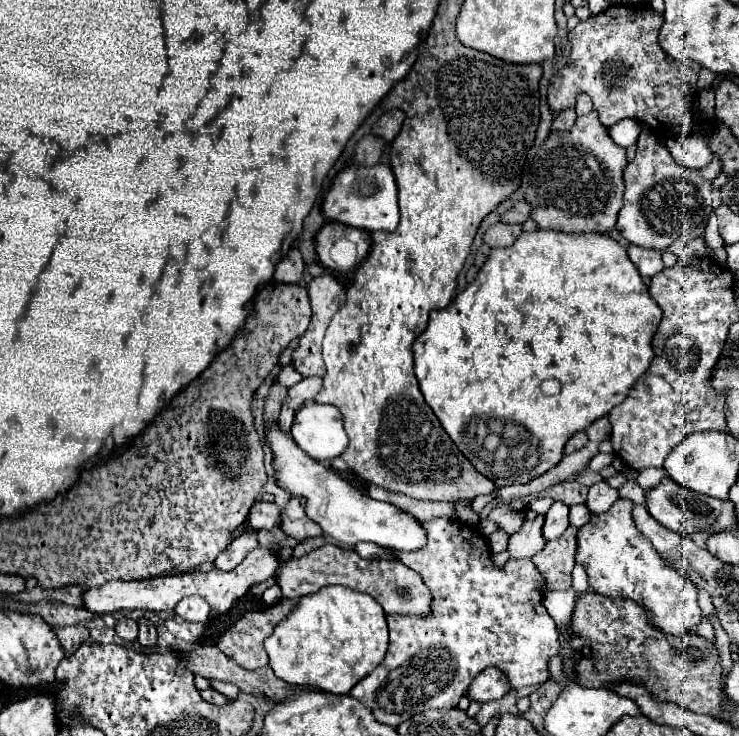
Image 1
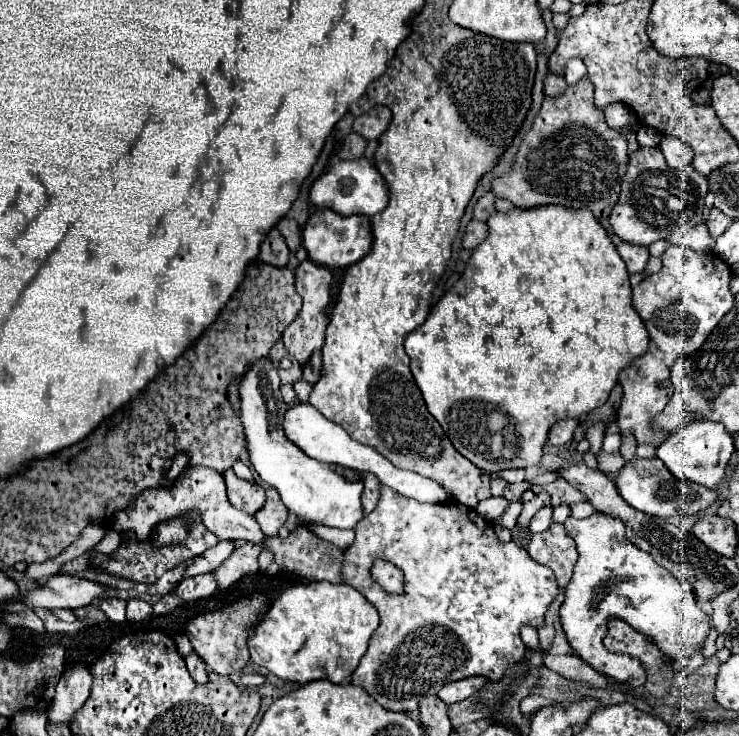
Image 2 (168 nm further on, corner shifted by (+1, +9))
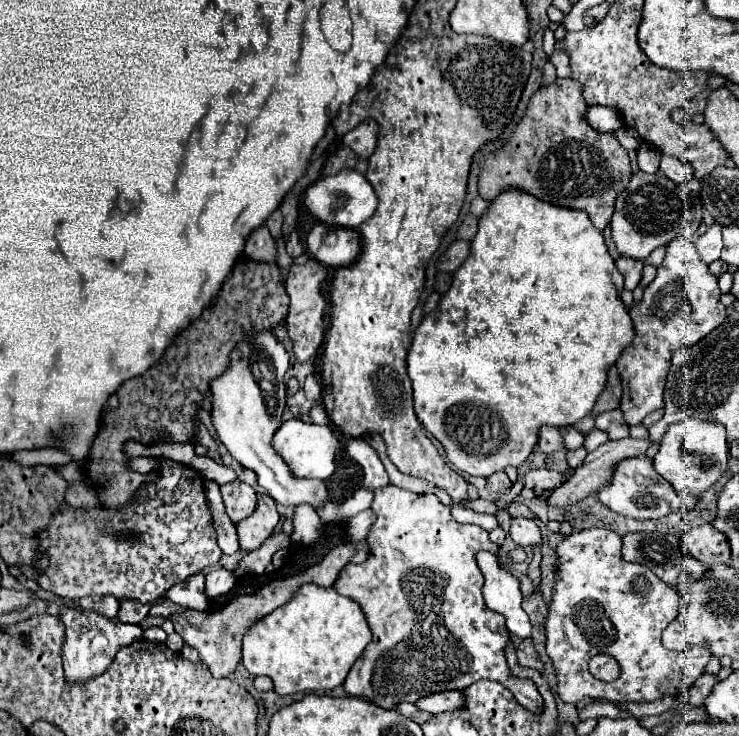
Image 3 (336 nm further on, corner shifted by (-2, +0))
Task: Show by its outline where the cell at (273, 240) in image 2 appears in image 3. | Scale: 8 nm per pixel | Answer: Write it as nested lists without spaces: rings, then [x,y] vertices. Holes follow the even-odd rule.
[[[265,225],[251,233],[245,245],[245,255],[249,259],[261,259],[263,263],[277,263],[277,245]]]

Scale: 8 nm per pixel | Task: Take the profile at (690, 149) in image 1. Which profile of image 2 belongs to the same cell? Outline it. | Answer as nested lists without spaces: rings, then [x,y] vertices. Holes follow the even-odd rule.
[[[662,136],[658,148],[662,150],[666,162],[670,168],[676,168],[676,170],[682,170],[682,166],[690,166],[692,164],[692,150],[690,146],[686,146],[684,142],[680,142],[678,138],[666,138]]]

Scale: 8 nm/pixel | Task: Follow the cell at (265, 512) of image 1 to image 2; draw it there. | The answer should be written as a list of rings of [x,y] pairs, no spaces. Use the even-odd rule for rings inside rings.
[[[234,470],[224,472],[224,482],[228,488],[230,504],[238,510],[244,510],[248,514],[256,514],[262,508],[262,502],[266,502],[264,488],[258,484],[250,484],[248,480],[242,480],[234,474]]]

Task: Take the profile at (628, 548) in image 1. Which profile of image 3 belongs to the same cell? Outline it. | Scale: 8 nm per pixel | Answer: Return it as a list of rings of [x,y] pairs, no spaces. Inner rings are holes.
[[[585,529],[567,535],[557,545],[559,555],[559,581],[555,583],[553,605],[549,605],[549,617],[545,623],[547,631],[547,655],[553,659],[559,681],[559,697],[565,703],[579,703],[586,697],[605,699],[613,703],[641,703],[657,701],[661,697],[673,695],[681,697],[695,683],[699,675],[705,673],[705,665],[711,655],[705,647],[689,647],[687,651],[669,651],[661,643],[661,631],[677,619],[683,609],[683,601],[677,589],[669,587],[659,579],[649,567],[623,561],[621,537],[609,529]],[[607,653],[621,663],[619,679],[607,683],[599,681],[589,671],[589,659],[593,655]]]

